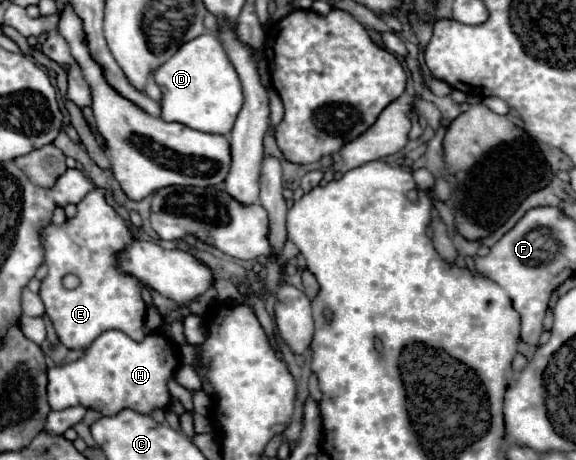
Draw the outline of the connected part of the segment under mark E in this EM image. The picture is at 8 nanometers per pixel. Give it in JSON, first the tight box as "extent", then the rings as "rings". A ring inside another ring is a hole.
{"extent":[40,188,146,350],"rings":[[[94,188],[76,206],[78,212],[72,220],[66,220],[62,226],[50,224],[42,230],[46,248],[44,264],[48,264],[48,276],[42,280],[40,298],[60,342],[70,350],[86,350],[106,330],[122,330],[136,342],[142,342],[146,336],[146,304],[142,300],[140,286],[134,278],[122,276],[114,262],[114,252],[122,250],[134,238],[130,236],[126,222],[106,202],[104,194],[106,190]],[[66,274],[80,278],[78,292],[70,292],[62,286],[62,278]]]}

